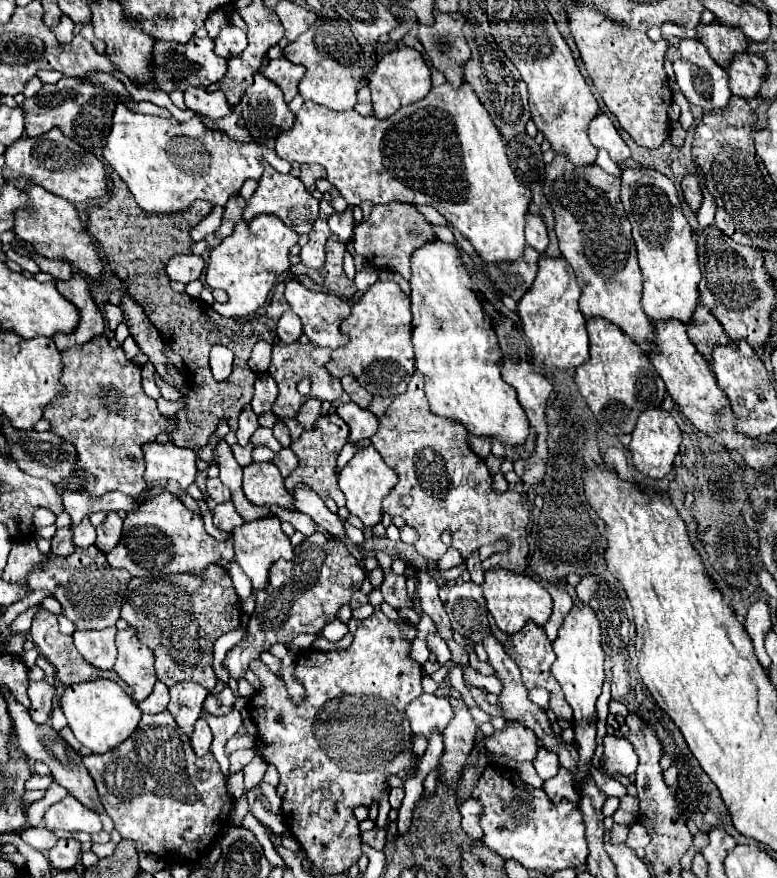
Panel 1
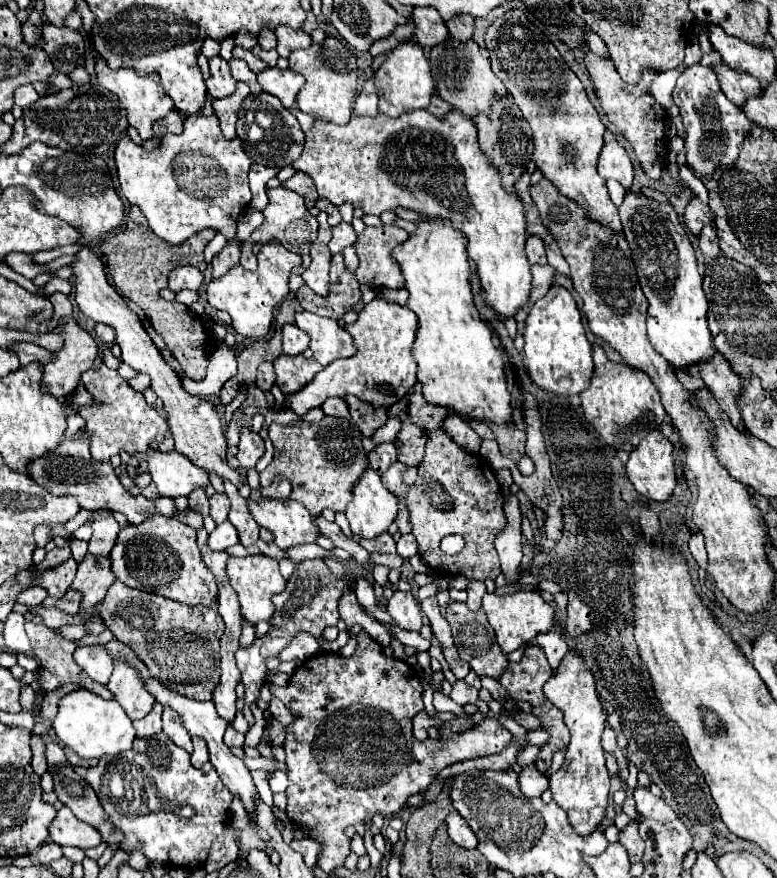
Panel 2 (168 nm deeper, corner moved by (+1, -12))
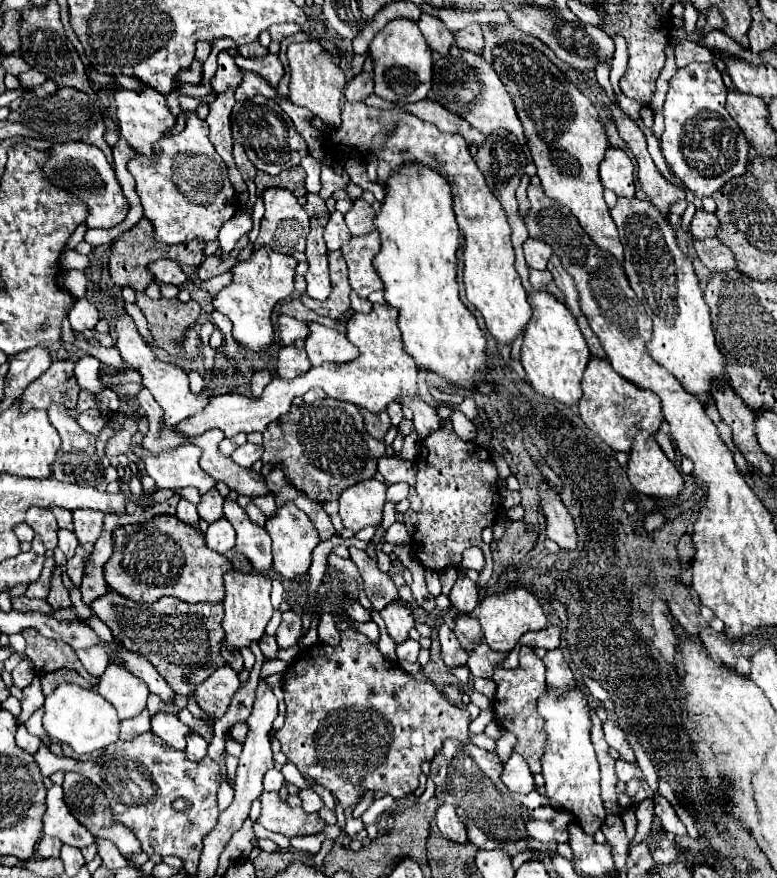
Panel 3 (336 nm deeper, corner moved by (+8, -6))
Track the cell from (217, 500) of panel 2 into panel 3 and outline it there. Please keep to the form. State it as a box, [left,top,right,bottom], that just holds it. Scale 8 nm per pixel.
[197,488,223,522]

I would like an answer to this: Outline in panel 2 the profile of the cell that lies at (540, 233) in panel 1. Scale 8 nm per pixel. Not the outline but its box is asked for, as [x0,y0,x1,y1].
[526,236,546,264]

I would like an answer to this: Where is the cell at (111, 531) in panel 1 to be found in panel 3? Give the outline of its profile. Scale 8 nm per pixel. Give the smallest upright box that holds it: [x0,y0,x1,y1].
[73,508,105,544]

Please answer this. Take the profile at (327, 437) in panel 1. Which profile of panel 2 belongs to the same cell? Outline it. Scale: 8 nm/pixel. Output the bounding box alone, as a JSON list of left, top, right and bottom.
[260,416,368,516]

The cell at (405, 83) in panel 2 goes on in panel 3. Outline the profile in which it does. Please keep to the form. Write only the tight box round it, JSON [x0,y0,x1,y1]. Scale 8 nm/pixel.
[369,18,433,104]

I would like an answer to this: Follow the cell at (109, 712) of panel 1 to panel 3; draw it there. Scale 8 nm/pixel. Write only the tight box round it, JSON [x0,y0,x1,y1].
[43,684,119,754]

